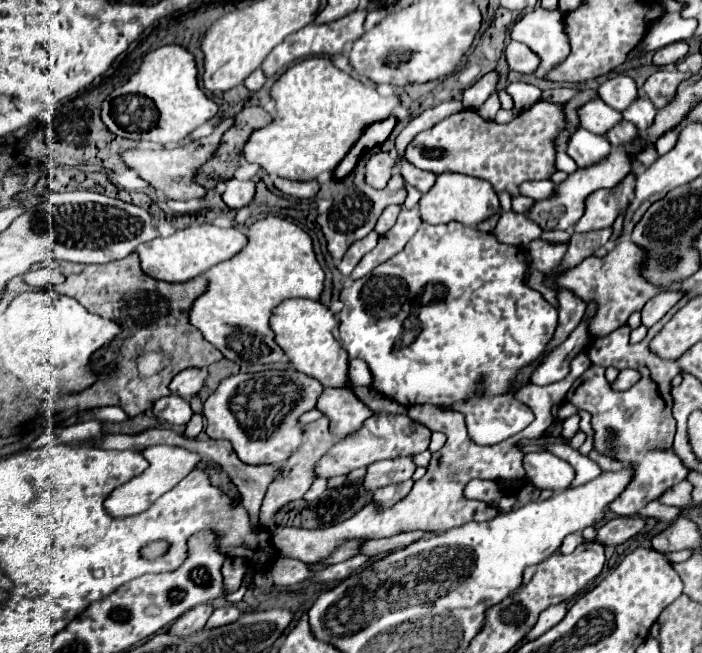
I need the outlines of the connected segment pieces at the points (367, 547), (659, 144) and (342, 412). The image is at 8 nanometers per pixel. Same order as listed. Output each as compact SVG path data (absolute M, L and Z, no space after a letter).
M402 532L392 538L382 538L382 540L368 540L362 548L362 554L366 556L384 556L388 552L406 548L406 544L414 544L418 538L428 536L428 532Z
M678 124L678 128L674 128L672 132L666 132L660 140L656 140L656 148L658 148L658 154L660 154L660 156L674 148L674 144L676 144L676 140L678 140L678 134L680 134L680 130L682 130L682 124Z
M326 388L318 400L318 408L332 420L332 434L342 438L356 432L372 410L348 388Z

